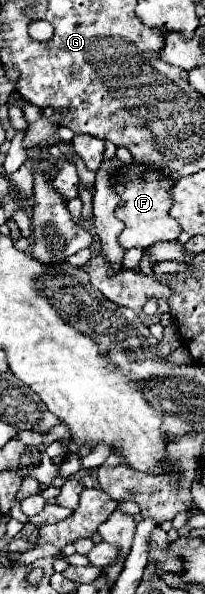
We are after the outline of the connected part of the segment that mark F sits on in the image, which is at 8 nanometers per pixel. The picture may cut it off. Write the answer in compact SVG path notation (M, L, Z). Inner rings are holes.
M149 167L149 179L147 177L127 179L121 175L115 177L115 189L121 195L121 203L117 207L117 219L125 223L125 229L119 235L119 245L123 249L131 249L131 247L145 249L153 243L173 241L179 237L181 233L179 223L169 217L169 207L171 207L169 187L173 187L173 183L165 181L165 175L159 175L159 171L153 171L153 167Z

